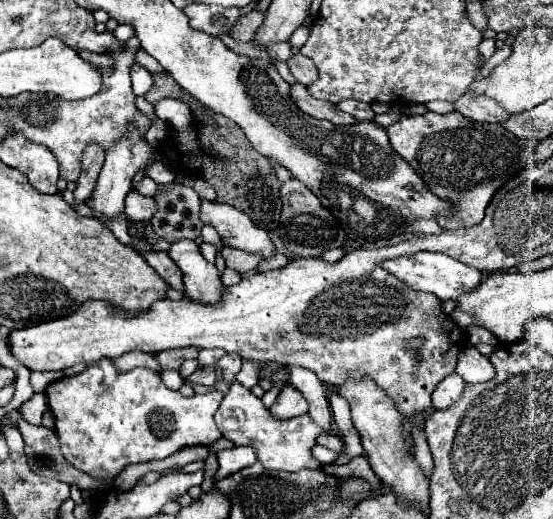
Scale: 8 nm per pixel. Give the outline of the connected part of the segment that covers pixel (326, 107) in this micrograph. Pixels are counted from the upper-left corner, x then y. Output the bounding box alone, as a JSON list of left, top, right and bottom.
[290,83,358,125]

